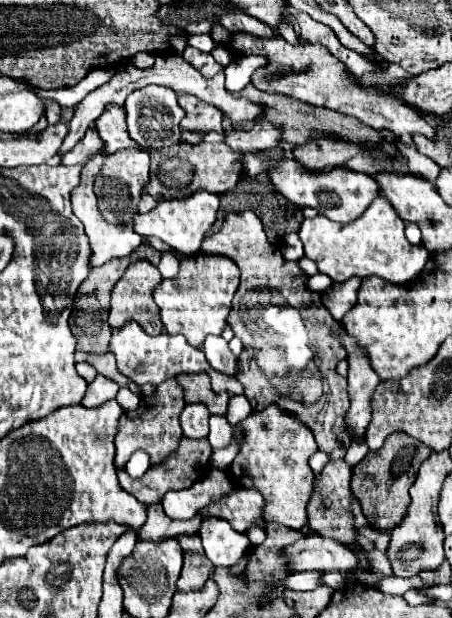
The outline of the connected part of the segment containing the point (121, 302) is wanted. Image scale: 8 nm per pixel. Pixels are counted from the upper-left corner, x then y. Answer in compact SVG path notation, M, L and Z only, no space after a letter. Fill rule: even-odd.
M137 259L125 271L125 275L115 283L111 291L111 311L109 311L109 325L123 327L127 321L137 321L149 335L159 335L163 331L163 323L159 319L159 307L155 307L153 291L163 281L159 269L149 263L147 259Z

